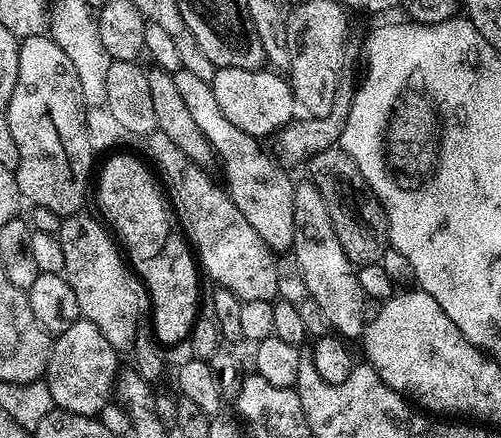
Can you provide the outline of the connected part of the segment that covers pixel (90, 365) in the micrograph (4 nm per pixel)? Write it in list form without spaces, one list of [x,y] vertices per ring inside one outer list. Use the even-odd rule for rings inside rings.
[[[80,318],[71,325],[62,335],[53,340],[53,352],[47,372],[47,382],[53,398],[54,408],[70,411],[76,415],[100,416],[105,402],[111,399],[111,384],[118,370],[119,353],[99,333],[96,325],[91,321]]]

